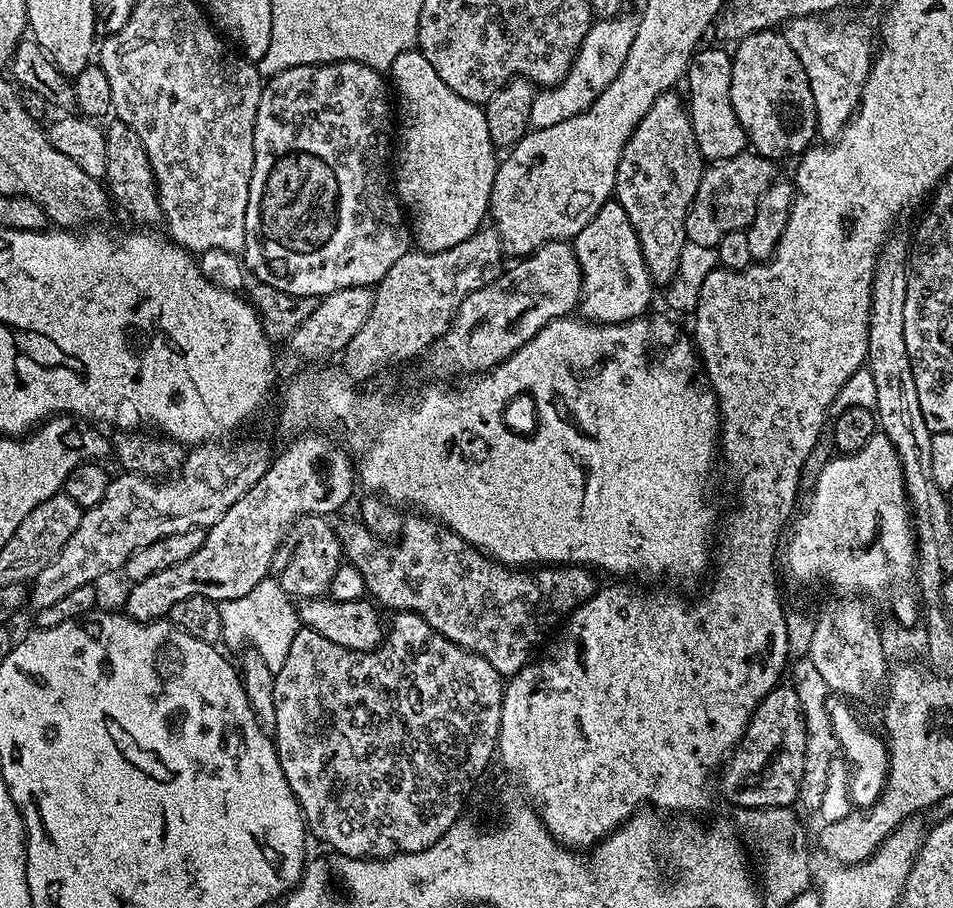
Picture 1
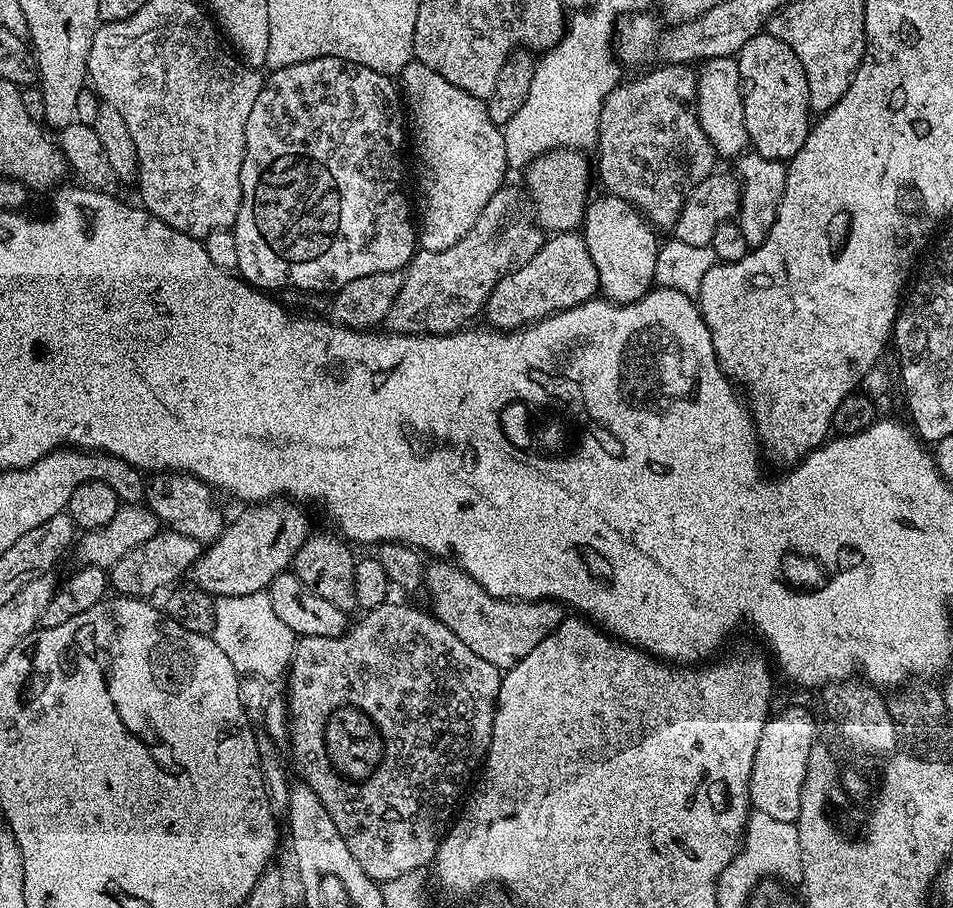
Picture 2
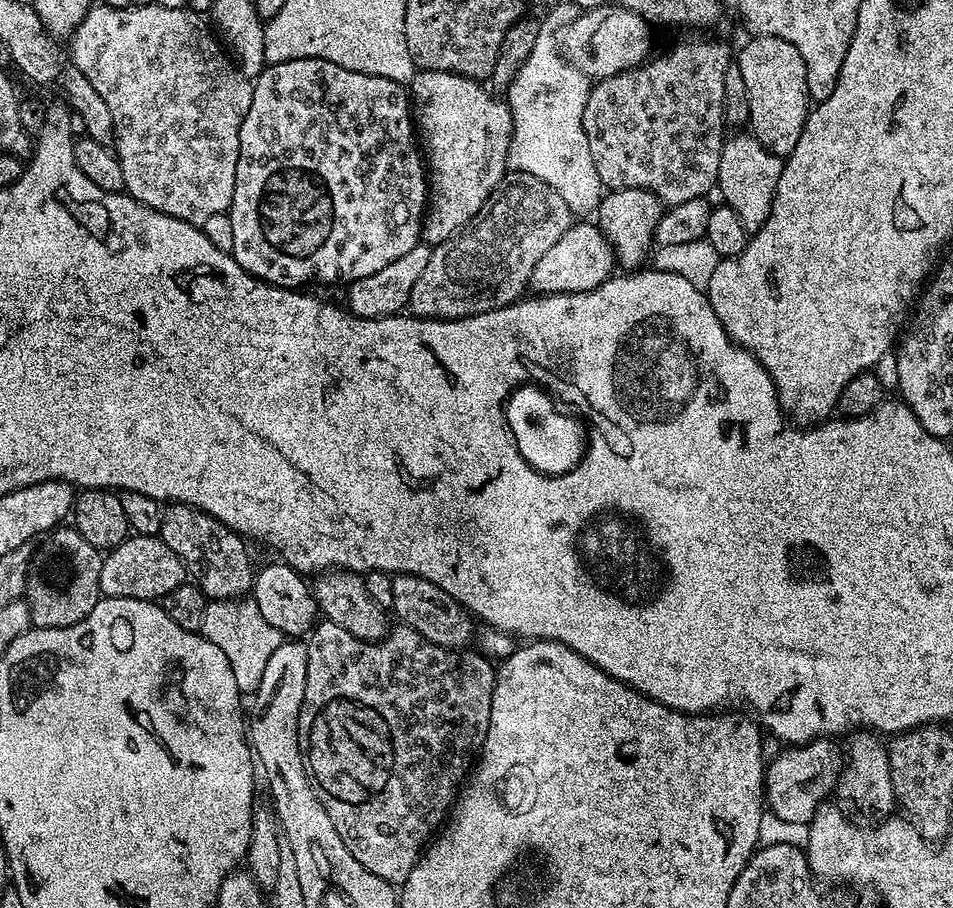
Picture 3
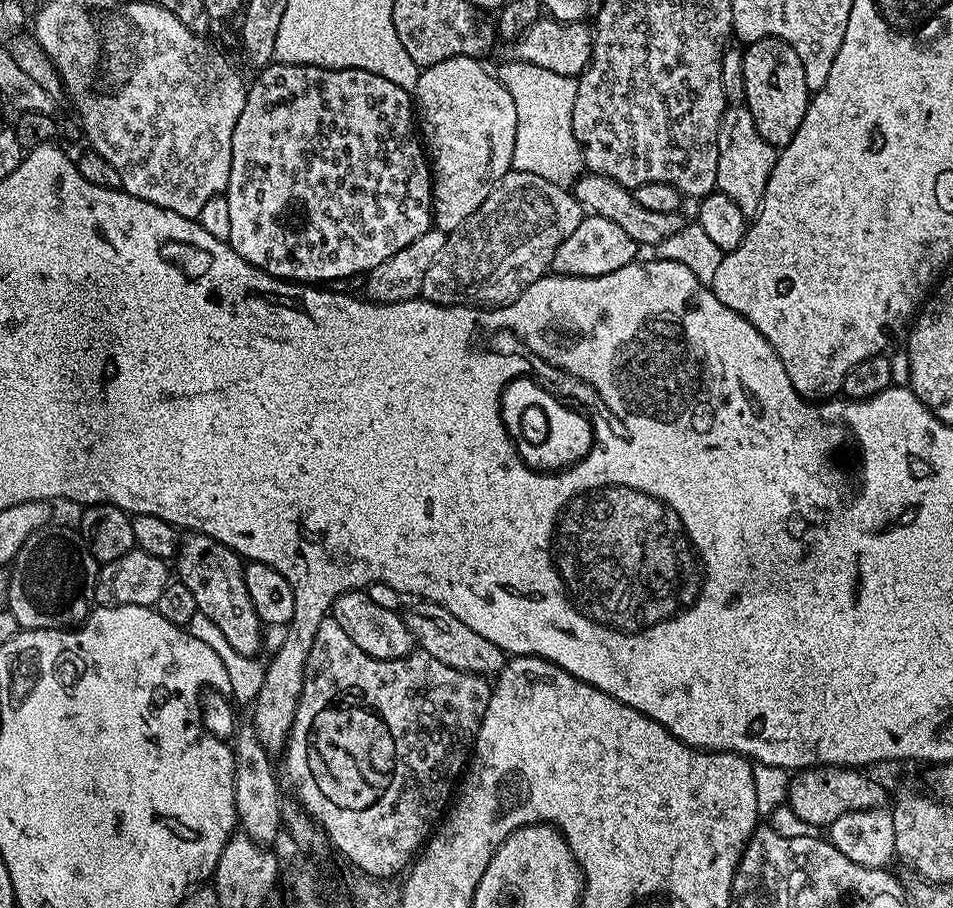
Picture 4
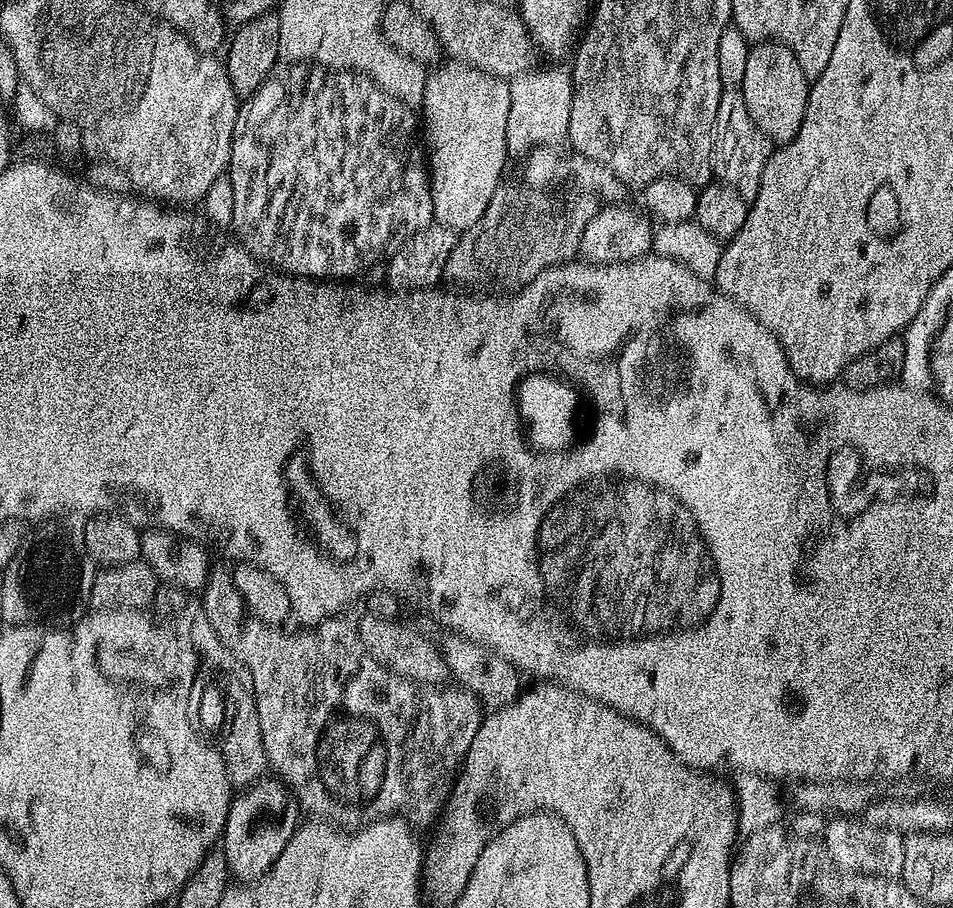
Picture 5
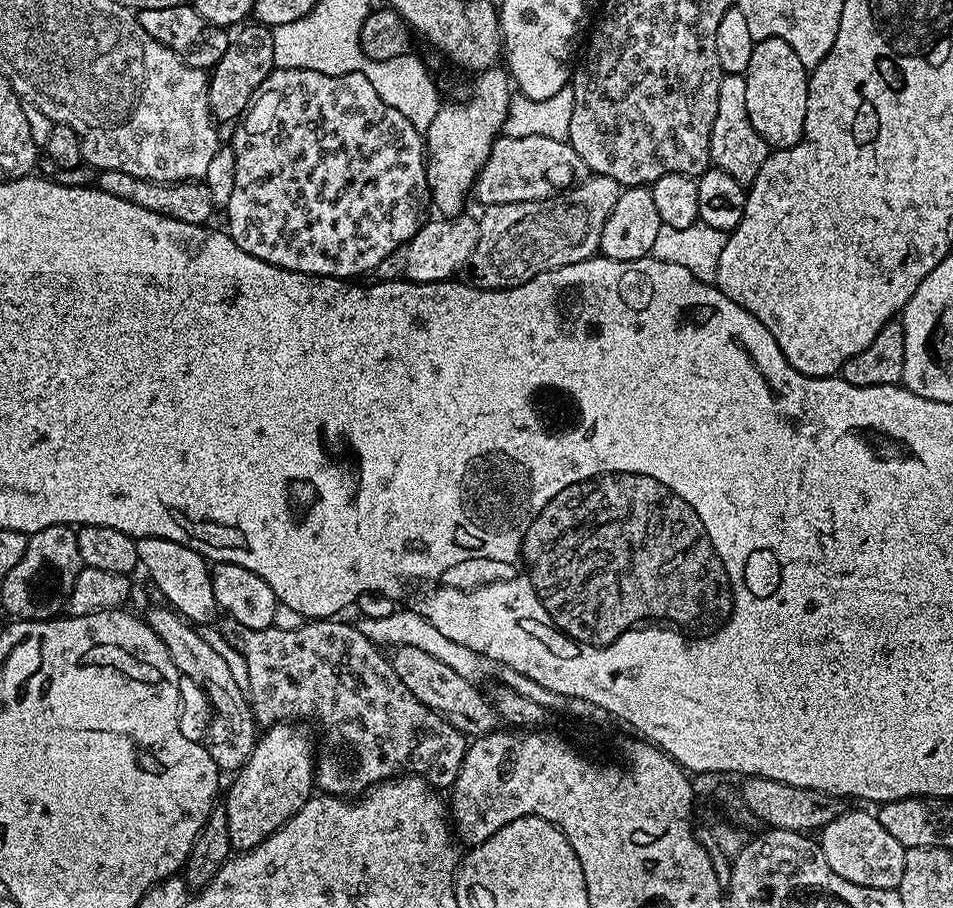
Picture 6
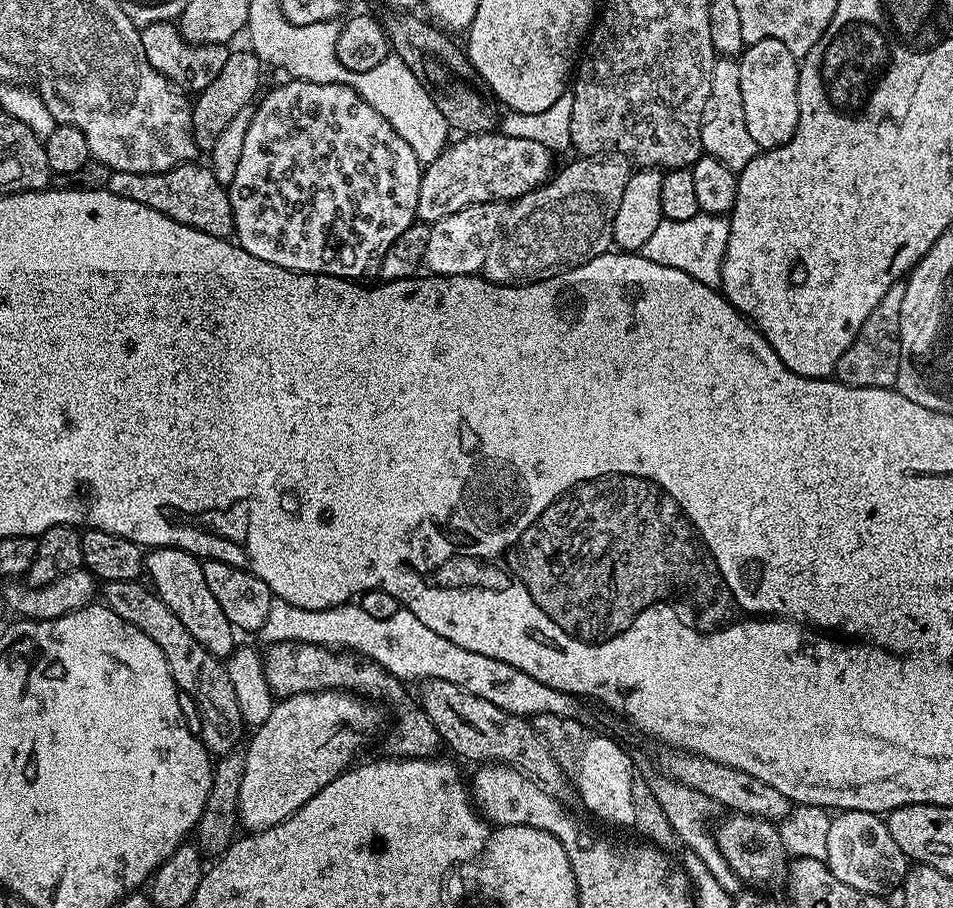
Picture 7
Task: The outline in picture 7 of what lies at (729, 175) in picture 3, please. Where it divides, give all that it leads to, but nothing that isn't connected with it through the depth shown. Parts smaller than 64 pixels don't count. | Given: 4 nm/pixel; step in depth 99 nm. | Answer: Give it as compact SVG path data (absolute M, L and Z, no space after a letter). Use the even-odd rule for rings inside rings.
M736 58L717 59L714 74L710 74L708 110L702 122L702 146L707 155L718 158L722 166L739 174L756 157L757 147L746 127L746 110L742 106L742 70Z

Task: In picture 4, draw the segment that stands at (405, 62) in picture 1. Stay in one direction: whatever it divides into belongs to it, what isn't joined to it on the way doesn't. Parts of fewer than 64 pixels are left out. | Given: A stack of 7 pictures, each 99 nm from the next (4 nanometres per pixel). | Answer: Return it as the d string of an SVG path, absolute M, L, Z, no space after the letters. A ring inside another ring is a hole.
M455 56L446 58L446 62L438 62L434 66L423 69L418 78L418 86L414 93L414 108L418 113L418 128L422 133L422 144L426 149L427 159L430 161L430 175L432 178L432 222L439 231L447 234L455 228L460 228L475 212L490 198L496 189L496 183L512 168L512 155L514 154L514 138L518 130L518 110L514 110L514 98L510 98L510 90L500 80L499 75L487 72L481 61L474 56Z

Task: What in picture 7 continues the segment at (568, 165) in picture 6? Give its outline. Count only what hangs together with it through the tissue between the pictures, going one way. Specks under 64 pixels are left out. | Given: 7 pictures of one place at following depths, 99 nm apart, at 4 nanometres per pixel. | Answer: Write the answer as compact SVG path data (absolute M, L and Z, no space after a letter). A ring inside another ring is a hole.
M491 130L481 135L465 135L460 141L449 143L444 153L430 162L421 171L418 186L417 221L429 226L436 224L450 214L458 214L466 206L490 204L493 202L515 202L540 185L548 183L553 175L554 153L540 142L530 142L526 138L510 138L499 131Z

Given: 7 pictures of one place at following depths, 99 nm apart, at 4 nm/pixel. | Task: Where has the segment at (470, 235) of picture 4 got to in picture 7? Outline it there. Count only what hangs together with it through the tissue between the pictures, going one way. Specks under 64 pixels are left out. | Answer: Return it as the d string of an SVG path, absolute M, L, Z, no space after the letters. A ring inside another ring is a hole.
M601 154L576 158L573 164L557 171L548 183L528 192L503 213L500 235L490 246L482 269L485 280L495 284L533 284L546 278L554 278L566 270L574 270L613 247L614 217L630 175L628 157L619 154Z

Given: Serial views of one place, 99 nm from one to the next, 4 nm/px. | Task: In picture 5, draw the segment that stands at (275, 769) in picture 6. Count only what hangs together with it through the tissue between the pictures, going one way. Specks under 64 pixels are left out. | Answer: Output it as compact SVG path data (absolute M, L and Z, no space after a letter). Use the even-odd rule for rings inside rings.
M276 778L257 780L239 794L233 795L224 823L222 851L229 873L237 881L255 882L265 876L278 854L286 850L286 842L290 842L296 833L296 812L298 805L295 796Z

